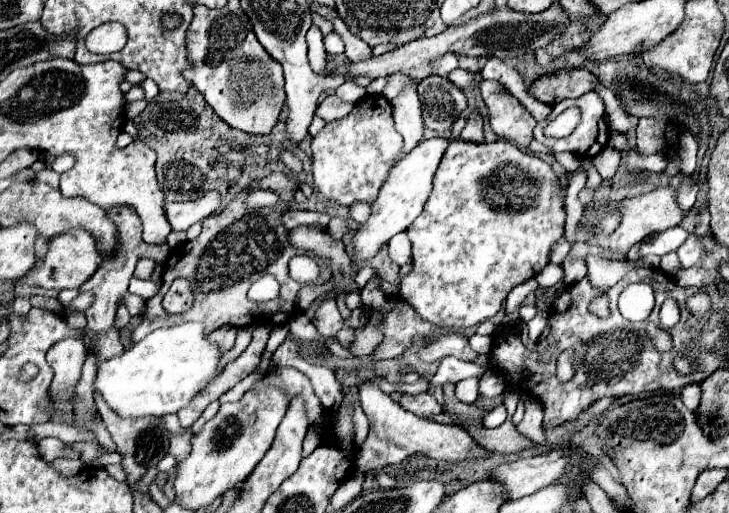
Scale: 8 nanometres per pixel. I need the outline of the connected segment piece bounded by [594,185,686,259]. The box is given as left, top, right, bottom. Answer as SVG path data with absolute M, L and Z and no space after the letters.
M670 185L668 187L658 187L646 195L640 195L640 197L634 197L634 199L622 199L622 201L616 201L616 211L620 211L620 225L618 229L612 233L612 235L596 235L594 241L602 247L602 249L610 249L610 251L618 251L622 257L620 259L626 259L626 253L632 245L636 243L642 243L646 237L654 235L654 233L660 233L660 231L666 231L670 227L676 227L680 225L680 221L684 219L684 211L678 207L676 203L676 189L672 189Z

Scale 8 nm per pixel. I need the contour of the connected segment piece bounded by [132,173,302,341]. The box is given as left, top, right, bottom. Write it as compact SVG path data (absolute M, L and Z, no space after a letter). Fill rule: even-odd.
M272 173L268 175L260 185L260 189L270 189L276 191L280 197L280 205L276 207L266 207L250 213L244 207L244 199L248 191L242 191L232 203L228 203L218 215L210 215L208 219L202 221L202 233L186 241L184 245L172 249L172 255L166 259L166 271L164 271L164 285L160 291L146 301L146 313L142 315L140 325L132 331L132 341L140 341L142 337L150 334L156 329L166 329L182 323L192 323L192 325L202 325L210 323L210 333L216 331L222 325L234 325L234 327L244 327L244 325L270 325L274 323L274 315L278 315L278 321L284 323L292 315L296 307L296 295L300 291L300 283L290 279L288 275L288 261L298 255L300 251L294 249L288 241L288 231L282 227L280 217L282 213L290 211L290 201L296 191L296 181L290 179L284 173ZM262 273L272 273L276 281L280 281L280 297L276 301L268 303L254 303L248 299L248 289L250 285L262 275ZM178 277L186 277L192 285L194 291L194 305L182 315L168 315L162 307L162 299L170 287L170 283Z

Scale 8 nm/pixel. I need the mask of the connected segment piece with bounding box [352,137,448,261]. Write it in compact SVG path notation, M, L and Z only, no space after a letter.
M442 137L424 139L418 147L414 147L402 161L398 161L390 169L388 179L384 181L376 201L372 203L372 215L368 217L366 223L352 227L352 231L354 231L352 245L354 245L354 255L358 259L362 259L362 261L372 259L382 249L382 245L386 245L396 233L406 231L410 227L410 223L422 213L422 207L432 191L434 173L438 169L438 163L440 163L446 147L448 147L448 139L442 139Z

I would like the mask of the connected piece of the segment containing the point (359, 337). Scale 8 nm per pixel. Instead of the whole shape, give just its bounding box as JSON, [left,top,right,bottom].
[350,313,384,359]

